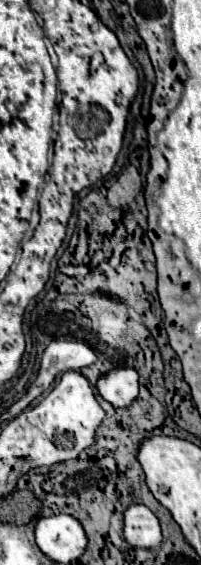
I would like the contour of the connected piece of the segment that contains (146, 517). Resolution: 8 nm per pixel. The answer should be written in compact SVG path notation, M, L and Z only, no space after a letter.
M132 505L124 513L124 537L132 547L157 548L162 543L160 523L144 505Z

